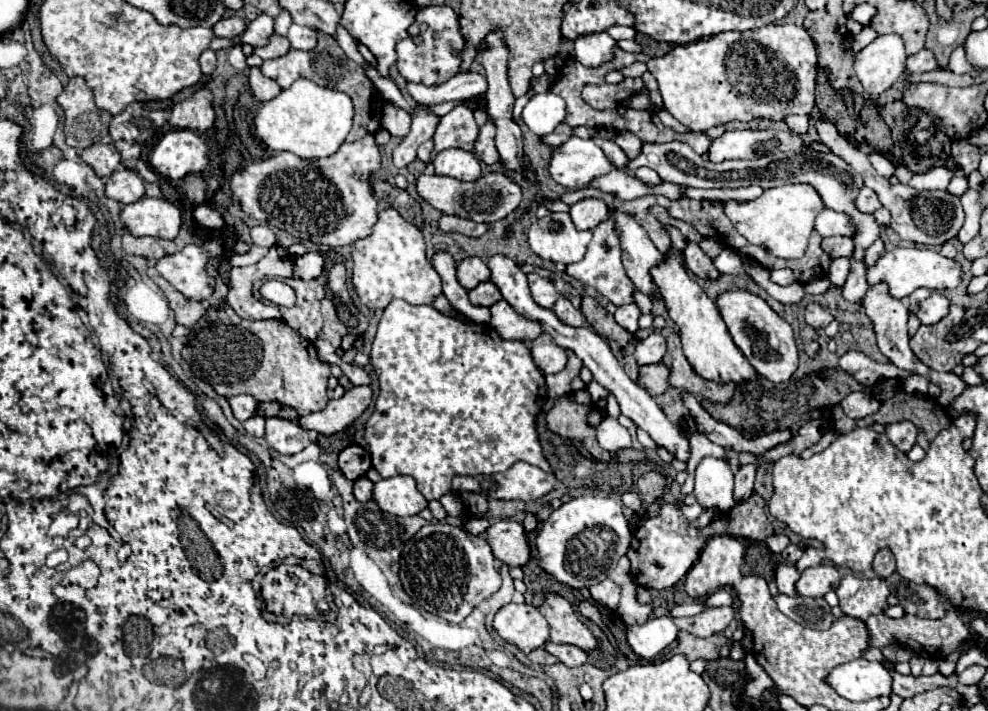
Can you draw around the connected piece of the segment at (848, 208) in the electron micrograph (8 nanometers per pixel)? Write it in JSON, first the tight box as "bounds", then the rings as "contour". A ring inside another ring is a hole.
{"bounds":[625,141,881,261],"contour":[[[671,141],[671,143],[643,143],[639,157],[629,161],[625,171],[629,171],[629,175],[633,175],[643,165],[655,169],[663,181],[683,183],[687,187],[697,187],[697,189],[747,187],[747,185],[759,185],[763,189],[769,189],[769,187],[777,187],[777,185],[785,185],[785,183],[809,183],[817,189],[825,207],[829,207],[833,211],[845,211],[857,223],[857,239],[853,239],[853,241],[855,241],[855,257],[861,261],[863,261],[865,247],[869,247],[881,235],[881,227],[877,227],[877,223],[873,223],[873,219],[869,219],[869,215],[859,213],[853,207],[853,199],[857,197],[857,191],[863,187],[861,175],[857,171],[853,171],[853,167],[849,167],[841,157],[837,157],[833,153],[817,153],[811,147],[803,147],[801,151],[793,153],[793,155],[777,153],[777,155],[767,155],[767,157],[759,157],[759,159],[751,159],[751,161],[731,159],[731,161],[711,163],[711,161],[703,159],[701,155],[697,155],[689,145]]]}

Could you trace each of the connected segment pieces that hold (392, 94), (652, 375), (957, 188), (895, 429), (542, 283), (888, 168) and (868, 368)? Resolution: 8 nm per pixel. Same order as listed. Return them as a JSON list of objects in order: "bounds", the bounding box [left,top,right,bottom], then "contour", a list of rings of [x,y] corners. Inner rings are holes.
[{"bounds":[365,65,414,114],"contour":[[[367,65],[365,73],[367,73],[367,77],[373,81],[373,85],[375,85],[375,87],[381,91],[381,95],[383,95],[385,99],[389,99],[389,101],[397,103],[397,106],[403,108],[409,114],[414,114],[414,108],[406,102],[403,95],[401,95],[401,91],[397,89],[397,85],[395,85],[391,79],[385,79],[385,77],[381,77],[381,75],[377,73],[377,69],[373,69],[371,65]]]},{"bounds":[639,363,671,395],"contour":[[[655,363],[655,365],[645,365],[641,367],[641,375],[639,375],[639,385],[645,387],[651,395],[661,395],[665,393],[671,385],[669,385],[669,367],[665,363]]]},{"bounds":[947,177,969,197],"contour":[[[953,177],[951,183],[949,183],[949,187],[947,187],[947,191],[953,193],[953,195],[957,195],[957,197],[961,197],[967,189],[969,189],[969,185],[967,185],[965,177]]]},{"bounds":[885,421,917,449],"contour":[[[903,421],[903,423],[893,423],[893,425],[887,425],[887,431],[885,435],[889,437],[889,441],[899,449],[911,449],[911,445],[915,443],[915,437],[917,437],[917,427],[909,421]]]},{"bounds":[527,273,559,309],"contour":[[[529,273],[527,279],[529,279],[529,289],[531,289],[535,303],[539,303],[545,309],[551,309],[559,297],[559,291],[555,289],[555,285],[537,273]]]},{"bounds":[869,153,895,179],"contour":[[[871,153],[869,159],[871,159],[871,165],[875,167],[875,171],[877,171],[879,175],[883,175],[883,177],[887,177],[887,179],[893,175],[895,165],[893,165],[891,161],[887,161],[887,157],[883,157],[881,153]]]},{"bounds":[839,351,913,385],"contour":[[[847,351],[839,357],[839,367],[853,375],[863,385],[873,385],[879,379],[905,379],[913,375],[913,371],[905,371],[899,367],[893,367],[891,363],[879,363],[871,357],[867,357],[861,351]]]}]

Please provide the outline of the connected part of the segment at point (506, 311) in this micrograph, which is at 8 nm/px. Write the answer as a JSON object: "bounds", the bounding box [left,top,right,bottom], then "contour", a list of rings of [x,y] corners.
{"bounds":[489,299,543,341],"contour":[[[501,299],[499,303],[495,303],[491,307],[489,325],[503,339],[511,339],[511,341],[533,341],[543,333],[539,323],[533,323],[533,321],[525,319],[523,315],[519,315],[517,311],[513,311],[513,307],[509,307],[509,303],[505,303],[505,299]]]}

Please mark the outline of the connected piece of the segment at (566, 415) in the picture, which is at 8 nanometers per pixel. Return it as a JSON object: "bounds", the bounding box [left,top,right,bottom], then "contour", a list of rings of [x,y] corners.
{"bounds":[547,397,615,461],"contour":[[[559,397],[555,407],[547,413],[547,427],[567,439],[577,439],[585,445],[585,449],[599,461],[611,461],[615,453],[599,447],[595,439],[595,429],[585,423],[589,407],[573,403],[569,397]]]}

